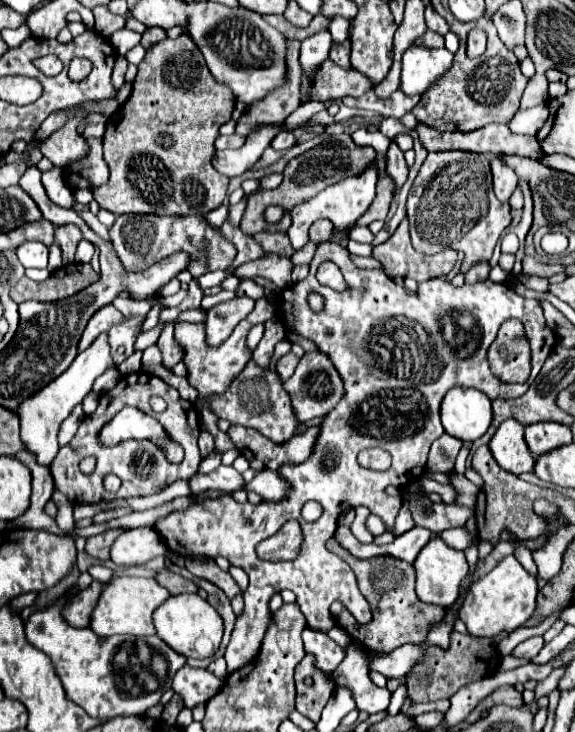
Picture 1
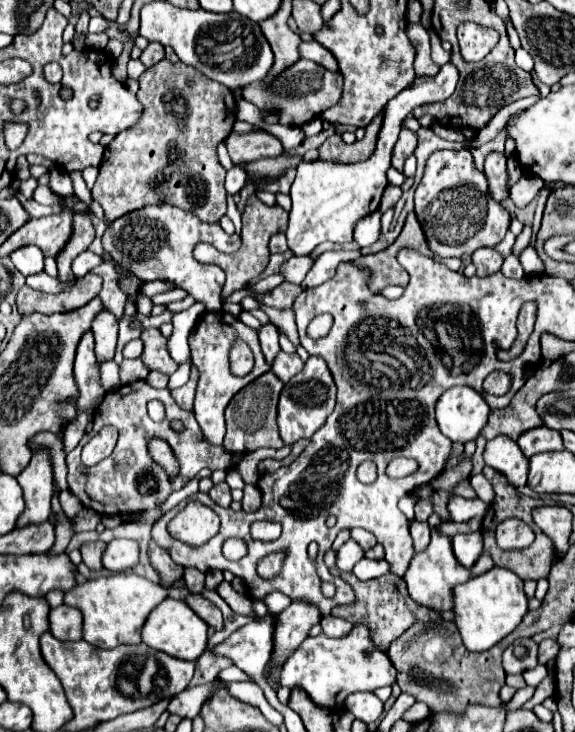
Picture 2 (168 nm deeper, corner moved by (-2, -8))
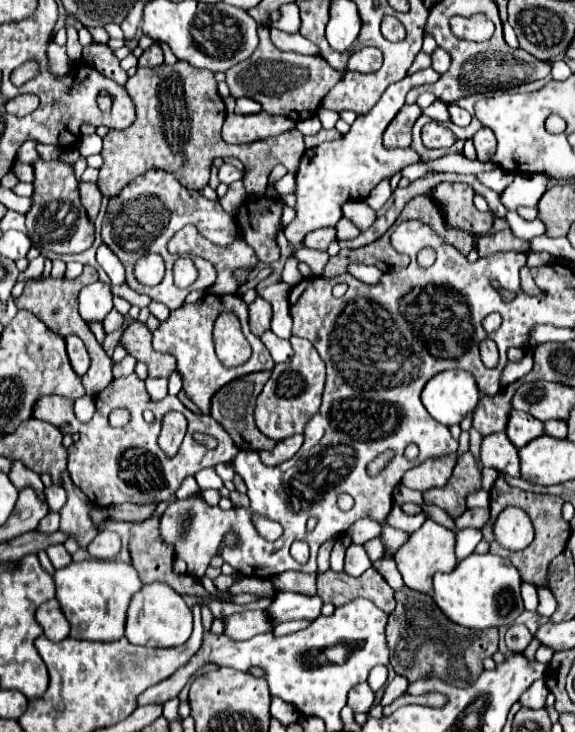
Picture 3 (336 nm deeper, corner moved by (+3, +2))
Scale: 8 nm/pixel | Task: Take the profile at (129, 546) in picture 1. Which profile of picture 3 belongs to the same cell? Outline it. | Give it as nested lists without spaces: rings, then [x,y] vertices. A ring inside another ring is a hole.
[[[99,532],[95,536],[95,540],[89,544],[87,552],[91,554],[91,558],[99,558],[99,560],[113,560],[117,558],[121,550],[121,536],[117,532]]]

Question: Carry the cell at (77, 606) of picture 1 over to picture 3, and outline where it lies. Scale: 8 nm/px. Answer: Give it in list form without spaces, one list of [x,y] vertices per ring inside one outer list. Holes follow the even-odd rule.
[[[55,598],[37,608],[37,620],[43,626],[43,632],[49,640],[59,642],[69,636],[69,622]]]

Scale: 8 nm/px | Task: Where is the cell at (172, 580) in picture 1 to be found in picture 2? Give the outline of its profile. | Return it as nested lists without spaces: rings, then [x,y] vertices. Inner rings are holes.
[[[190,594],[190,596],[186,598],[186,604],[190,604],[190,606],[194,608],[194,612],[196,612],[208,626],[212,626],[214,630],[222,630],[222,628],[224,628],[222,612],[220,612],[210,600],[206,600],[204,596],[194,596],[194,594]]]

